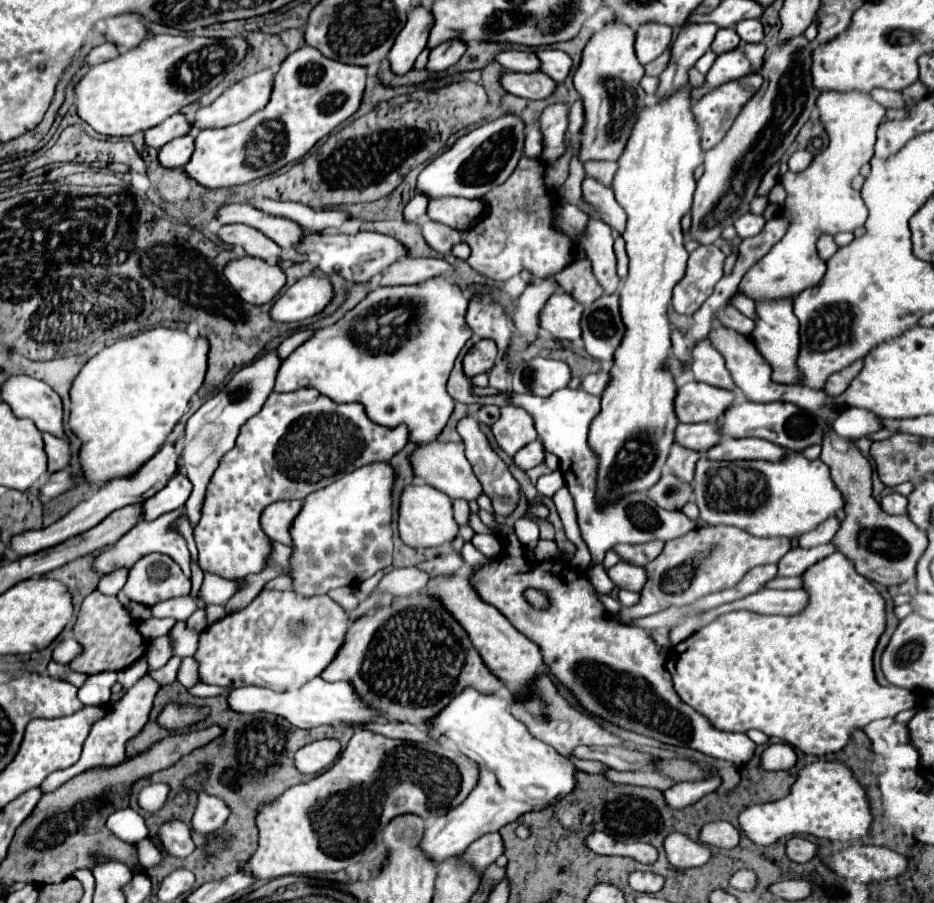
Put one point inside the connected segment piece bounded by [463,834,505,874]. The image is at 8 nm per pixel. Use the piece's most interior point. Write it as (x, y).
(488, 848)

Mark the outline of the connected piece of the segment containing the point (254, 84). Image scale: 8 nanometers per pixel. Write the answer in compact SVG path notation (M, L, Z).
M261 70L227 88L213 104L199 108L193 118L193 130L225 128L237 124L265 108L273 90L273 72Z

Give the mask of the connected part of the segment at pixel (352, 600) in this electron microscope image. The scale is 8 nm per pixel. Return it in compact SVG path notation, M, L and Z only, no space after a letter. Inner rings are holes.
M345 586L345 588L337 588L337 590L331 590L329 596L331 596L339 606L343 606L345 610L353 610L353 608L357 608L357 604L359 604L359 598L351 592L349 586Z

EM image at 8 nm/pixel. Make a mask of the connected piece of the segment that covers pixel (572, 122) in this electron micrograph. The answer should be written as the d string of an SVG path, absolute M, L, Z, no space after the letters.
M580 99L570 106L568 120L567 132L569 132L571 136L578 136L581 126L585 123L583 104Z

